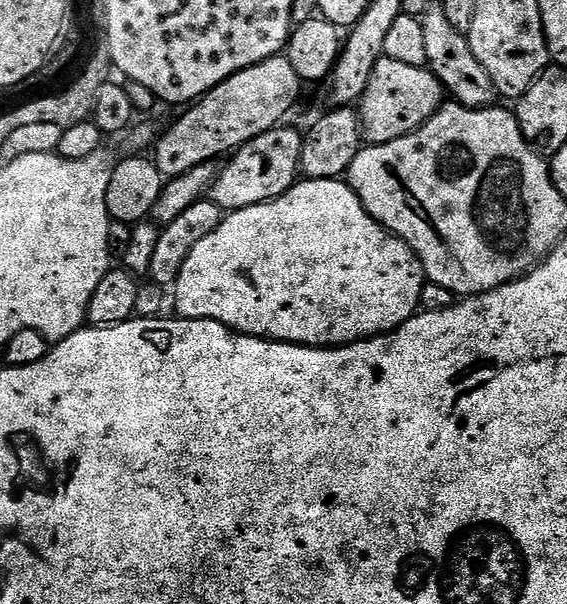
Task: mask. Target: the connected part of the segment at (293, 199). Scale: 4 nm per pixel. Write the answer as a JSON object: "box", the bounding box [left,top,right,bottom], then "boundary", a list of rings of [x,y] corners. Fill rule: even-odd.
{"box":[172,179,427,348],"boundary":[[[345,179],[307,180],[294,185],[268,204],[248,206],[239,212],[231,212],[222,224],[192,248],[192,254],[184,262],[178,281],[172,286],[172,308],[183,320],[215,320],[226,328],[241,332],[243,336],[260,336],[283,344],[301,344],[308,348],[333,348],[344,344],[354,344],[358,340],[368,340],[372,336],[385,336],[404,322],[408,322],[419,311],[422,291],[427,283],[422,262],[404,241],[393,232],[382,227],[368,214],[360,198],[350,189]]]}

